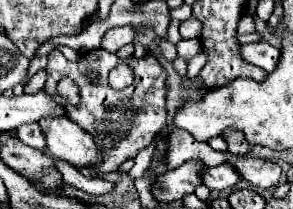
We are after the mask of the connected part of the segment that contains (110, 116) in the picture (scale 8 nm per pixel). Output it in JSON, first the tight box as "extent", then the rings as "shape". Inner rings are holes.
{"extent":[44,48,168,174],"shape":[[[98,48],[98,50],[90,50],[90,52],[82,54],[76,62],[72,62],[72,60],[66,60],[58,50],[52,50],[48,54],[46,72],[48,72],[48,80],[46,80],[44,88],[52,96],[58,96],[56,86],[66,76],[78,86],[80,104],[78,106],[66,104],[68,116],[72,122],[76,122],[80,128],[88,130],[96,138],[96,144],[100,146],[100,152],[104,154],[104,162],[100,162],[100,166],[96,166],[96,170],[100,174],[118,170],[124,160],[134,158],[166,126],[166,116],[168,116],[168,112],[166,112],[166,78],[168,78],[168,74],[160,66],[158,58],[154,58],[152,54],[146,54],[142,58],[130,56],[126,60],[120,60],[116,54]],[[120,62],[134,68],[136,80],[132,86],[128,86],[124,90],[114,90],[108,84],[108,72],[114,66],[118,66]],[[92,70],[100,72],[98,84],[90,84],[86,78],[86,74]]]}

